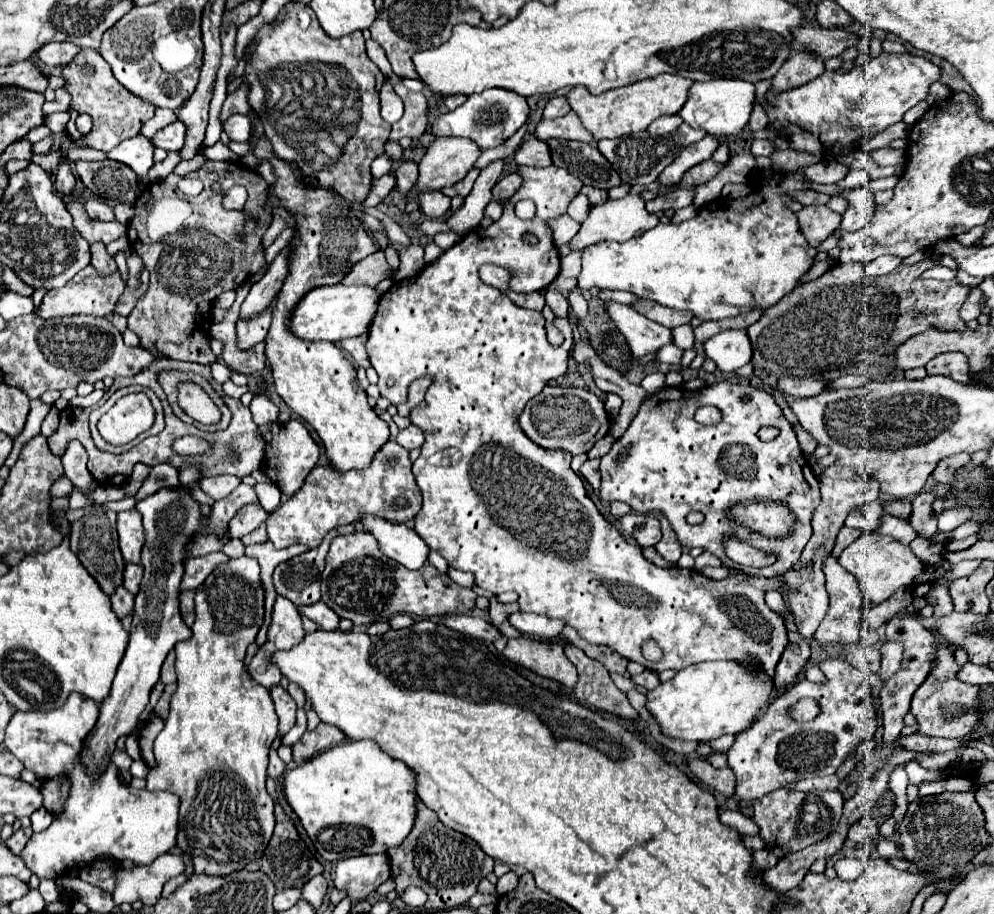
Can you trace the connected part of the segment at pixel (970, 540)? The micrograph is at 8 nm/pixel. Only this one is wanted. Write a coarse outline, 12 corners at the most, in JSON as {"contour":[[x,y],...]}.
{"contour":[[978,535],[952,540],[950,551],[956,552],[970,548],[978,541]]}

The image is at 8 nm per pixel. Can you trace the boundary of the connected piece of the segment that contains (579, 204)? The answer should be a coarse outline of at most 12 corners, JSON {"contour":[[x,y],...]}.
{"contour":[[577,195],[567,214],[580,224],[590,212],[586,195]]}

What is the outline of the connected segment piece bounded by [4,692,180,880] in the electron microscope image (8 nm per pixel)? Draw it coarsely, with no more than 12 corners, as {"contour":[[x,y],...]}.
{"contour":[[98,702],[16,712],[4,744],[64,810],[20,852],[56,880],[100,856],[148,864],[176,846],[180,798],[88,774]]}

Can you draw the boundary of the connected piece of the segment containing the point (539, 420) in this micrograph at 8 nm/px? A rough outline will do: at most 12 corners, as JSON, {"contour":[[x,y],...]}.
{"contour":[[546,386],[522,416],[542,448],[586,454],[608,434],[604,402]]}

